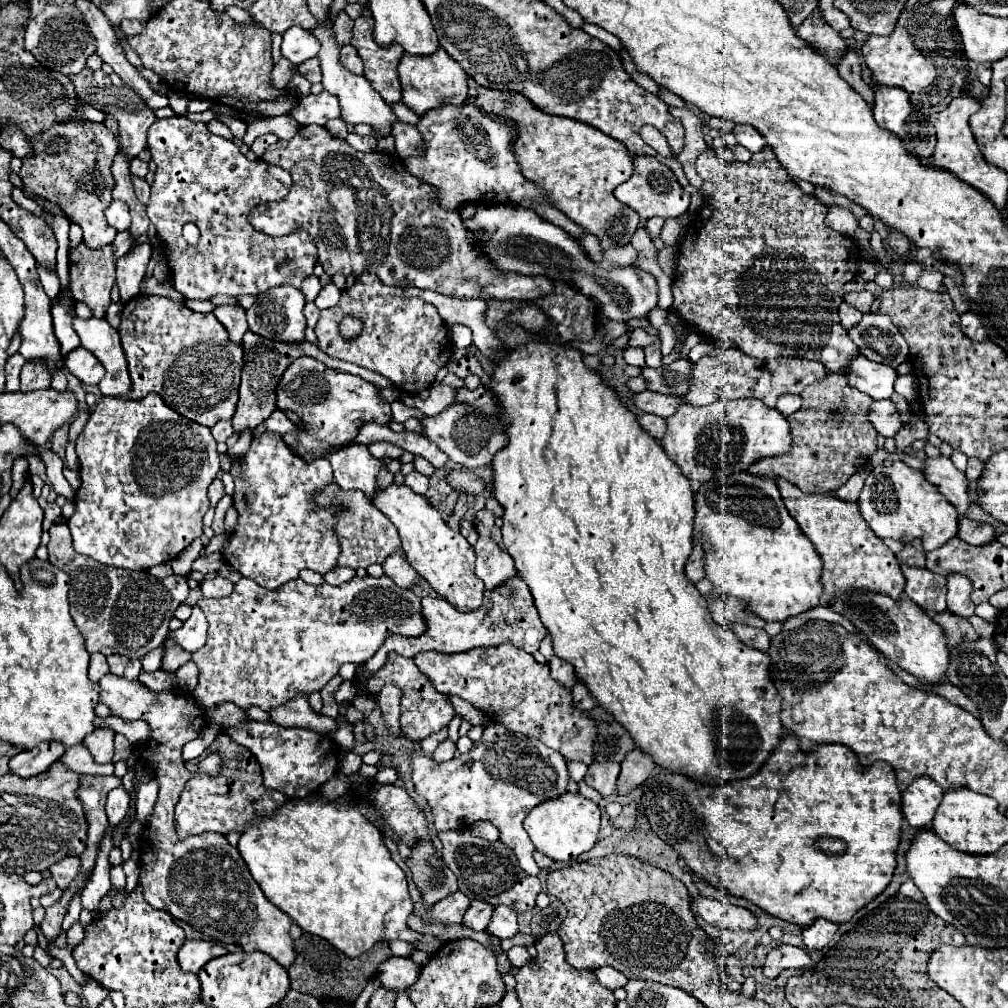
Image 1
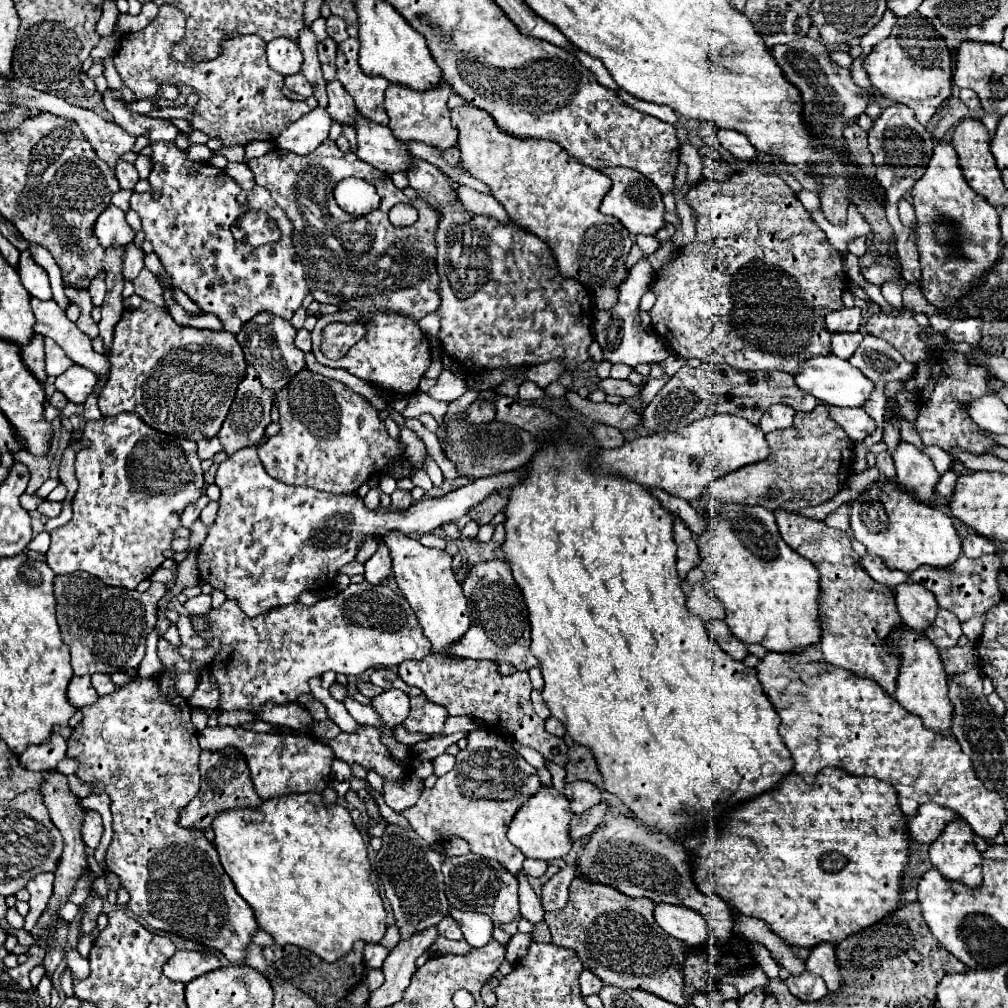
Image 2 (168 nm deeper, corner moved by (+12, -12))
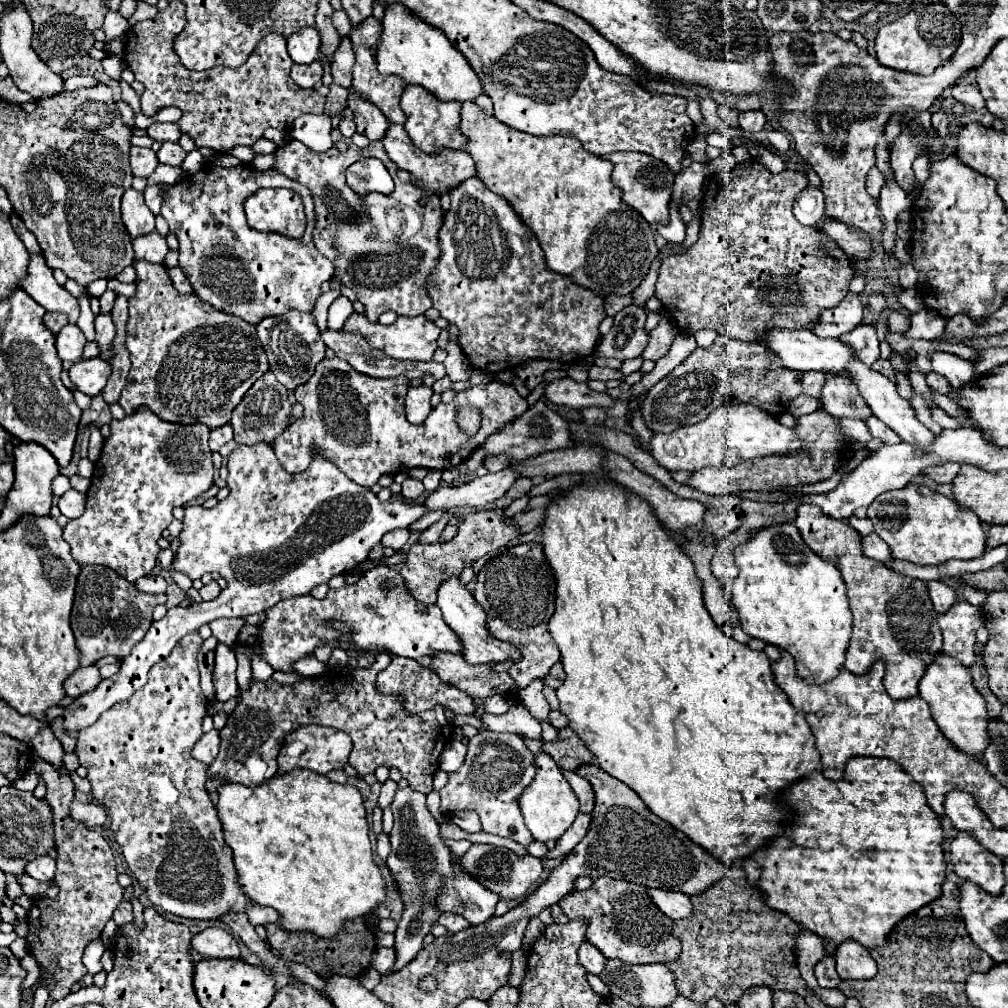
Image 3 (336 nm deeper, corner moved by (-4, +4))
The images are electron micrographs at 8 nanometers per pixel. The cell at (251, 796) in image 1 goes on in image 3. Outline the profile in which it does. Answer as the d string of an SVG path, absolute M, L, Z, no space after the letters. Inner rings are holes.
M380 652L374 666L354 668L352 688L340 682L340 672L336 670L306 678L294 686L280 686L274 680L252 680L250 690L240 694L238 708L228 716L228 724L220 730L220 754L210 764L212 784L206 784L208 792L214 792L226 783L258 786L270 780L278 772L276 756L284 736L302 724L320 724L350 734L352 750L348 763L358 770L360 778L374 772L376 766L396 766L412 788L428 794L432 790L432 776L438 770L438 756L448 738L452 738L452 728L444 716L444 708L408 714L404 704L398 704L398 696L386 696L376 688L376 674L390 662L390 655Z

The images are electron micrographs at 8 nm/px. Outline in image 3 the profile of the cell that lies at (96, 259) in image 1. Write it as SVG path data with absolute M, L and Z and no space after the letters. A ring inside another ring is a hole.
M100 312L96 316L96 342L100 344L100 350L102 350L100 358L104 358L104 360L110 356L108 348L114 340L114 334L116 334L116 328L114 328L114 322L110 318L110 312Z

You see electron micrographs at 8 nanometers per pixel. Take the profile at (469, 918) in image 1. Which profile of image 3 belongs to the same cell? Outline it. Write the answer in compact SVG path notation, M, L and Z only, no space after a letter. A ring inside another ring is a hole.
M444 912L438 920L442 926L448 928L448 932L460 932L464 928L468 928L468 920L462 914L454 914L454 912Z

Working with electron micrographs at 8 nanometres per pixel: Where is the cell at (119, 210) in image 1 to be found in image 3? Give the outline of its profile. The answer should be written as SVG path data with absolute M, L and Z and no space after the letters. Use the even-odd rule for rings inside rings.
M128 188L122 196L122 222L132 238L148 234L154 230L154 214L144 202L144 194Z

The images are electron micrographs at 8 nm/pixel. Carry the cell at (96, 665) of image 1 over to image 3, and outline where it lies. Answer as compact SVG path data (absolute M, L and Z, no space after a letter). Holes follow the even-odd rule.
M86 666L86 668L78 668L66 682L66 694L68 696L82 696L86 692L92 692L98 684L100 684L102 676L100 676L100 668L94 666Z

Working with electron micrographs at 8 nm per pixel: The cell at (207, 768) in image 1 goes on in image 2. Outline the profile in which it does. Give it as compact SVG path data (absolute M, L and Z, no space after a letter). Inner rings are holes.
M160 638L158 642L158 658L160 662L164 664L164 670L162 674L154 676L154 678L136 678L132 682L128 682L126 686L118 688L116 692L112 692L110 696L100 696L96 700L96 704L92 706L86 706L82 708L82 722L74 728L72 736L68 738L68 752L66 756L68 758L74 758L80 766L76 770L76 776L90 784L92 786L92 794L108 794L110 796L110 810L112 810L112 828L114 828L114 838L108 846L108 852L106 852L106 864L110 868L110 872L114 872L118 878L120 878L120 884L122 888L128 890L130 894L130 902L126 904L128 910L136 916L140 916L150 928L154 930L162 930L162 932L168 932L168 934L176 934L176 936L182 936L182 938L188 938L188 940L194 940L198 944L202 944L204 948L208 950L220 950L230 962L234 964L242 964L244 960L244 946L250 944L250 938L254 936L254 932L258 930L258 924L256 924L256 918L254 918L254 912L252 908L248 906L248 902L244 902L244 898L238 896L238 892L234 890L234 884L232 880L228 880L228 874L224 872L220 860L218 860L218 852L216 848L204 838L202 832L196 832L194 828L180 828L178 824L178 816L180 812L188 806L188 802L196 796L196 792L200 790L200 772L198 772L198 756L200 756L200 746L198 746L198 736L196 736L196 730L190 722L190 704L186 702L186 698L182 698L178 692L176 692L176 680L172 678L172 668L176 672L188 672L190 670L190 660L184 660L180 650L176 646L172 646L170 642L166 642L164 638Z

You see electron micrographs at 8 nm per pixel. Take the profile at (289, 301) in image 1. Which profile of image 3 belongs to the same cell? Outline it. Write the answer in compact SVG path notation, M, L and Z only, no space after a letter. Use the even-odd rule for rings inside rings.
M292 310L284 316L268 316L260 324L256 324L256 332L262 348L268 354L270 370L276 374L278 382L284 384L288 390L294 390L300 384L304 384L312 376L316 364L324 358L326 346L320 338L320 330L310 312Z

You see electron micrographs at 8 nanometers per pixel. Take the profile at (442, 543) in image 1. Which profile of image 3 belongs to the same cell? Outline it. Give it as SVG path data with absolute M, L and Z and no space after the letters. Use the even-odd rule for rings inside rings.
M448 576L440 588L438 588L438 600L436 600L438 608L442 610L444 622L458 634L460 642L462 642L462 656L466 662L470 664L486 664L486 662L504 662L508 658L512 658L514 662L520 660L520 652L518 648L514 648L512 644L494 640L492 636L488 636L486 632L486 612L484 608L474 600L472 592L460 582L458 576Z

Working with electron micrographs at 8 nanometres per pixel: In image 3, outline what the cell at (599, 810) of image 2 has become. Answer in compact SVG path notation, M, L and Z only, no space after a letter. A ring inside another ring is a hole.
M578 814L576 816L576 820L574 820L574 824L562 834L562 838L558 840L558 846L554 848L554 850L550 850L544 858L556 858L556 856L564 856L564 854L568 854L584 836L586 836L586 830L588 830L588 826L590 826L590 822L592 822L592 814Z

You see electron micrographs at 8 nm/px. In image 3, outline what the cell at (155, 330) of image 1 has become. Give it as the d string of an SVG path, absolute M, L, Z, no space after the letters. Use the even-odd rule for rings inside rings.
M134 262L134 268L138 276L138 292L128 300L130 320L126 326L126 348L130 350L132 368L128 372L128 382L118 400L120 406L126 410L126 414L134 412L138 406L148 406L156 416L160 416L166 422L200 422L212 430L228 424L232 410L240 404L248 388L270 368L266 352L256 336L256 328L238 316L212 308L198 296L178 294L162 264Z

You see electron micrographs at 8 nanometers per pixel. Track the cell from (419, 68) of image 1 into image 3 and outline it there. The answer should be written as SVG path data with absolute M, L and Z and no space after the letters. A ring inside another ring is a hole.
M408 84L404 88L400 106L406 114L404 128L420 150L436 152L438 148L462 148L464 146L466 140L460 132L460 106L462 104L458 100L442 102L442 100L436 100L436 96L432 96L432 92L428 92L424 86Z

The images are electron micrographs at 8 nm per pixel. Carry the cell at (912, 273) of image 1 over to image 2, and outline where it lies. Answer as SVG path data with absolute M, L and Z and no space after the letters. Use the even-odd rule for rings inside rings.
M884 282L882 286L882 296L886 298L888 304L892 304L894 308L902 308L902 286L896 282Z

